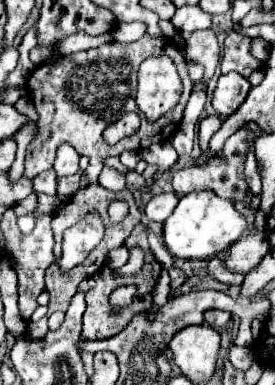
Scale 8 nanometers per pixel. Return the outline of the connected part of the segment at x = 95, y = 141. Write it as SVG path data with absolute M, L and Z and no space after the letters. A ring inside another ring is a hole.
M142 36L140 40L136 40L132 44L108 42L108 44L102 44L98 48L92 48L88 52L68 54L60 60L48 60L48 62L36 66L32 70L32 74L28 76L26 88L28 88L28 94L32 98L32 104L36 106L36 112L40 114L38 136L46 136L46 144L30 144L28 146L24 176L32 180L40 172L50 170L52 164L54 164L54 156L56 156L58 146L68 142L70 146L76 148L76 152L80 156L90 158L90 174L86 174L86 180L88 180L88 184L96 184L104 158L118 156L124 150L146 148L154 142L170 140L172 132L180 124L182 108L188 102L190 90L192 90L192 82L190 82L186 66L184 66L184 56L180 56L180 52L182 50L168 38ZM164 52L176 52L176 54L170 54L170 56L172 56L172 60L178 68L178 74L182 78L182 84L184 84L184 94L182 94L178 106L154 124L150 124L142 116L142 126L134 136L124 138L114 146L106 144L104 138L102 138L102 132L104 132L106 126L110 126L112 122L122 118L122 114L126 114L126 112L138 112L140 114L140 110L136 106L136 98L134 98L134 94L136 94L136 74L138 74L140 62L150 58L150 56L160 56Z

